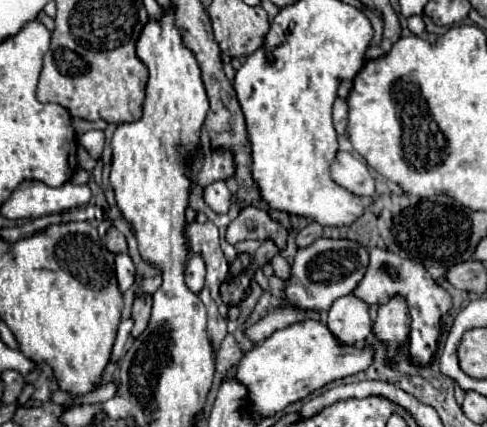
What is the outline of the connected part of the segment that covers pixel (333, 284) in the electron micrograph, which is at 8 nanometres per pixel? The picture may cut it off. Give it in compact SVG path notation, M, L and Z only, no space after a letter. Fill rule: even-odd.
M317 238L307 248L299 248L295 260L291 264L291 276L285 280L283 288L283 306L327 312L333 300L351 294L363 278L363 264L369 264L369 252L359 242L353 240L333 240L333 238Z

